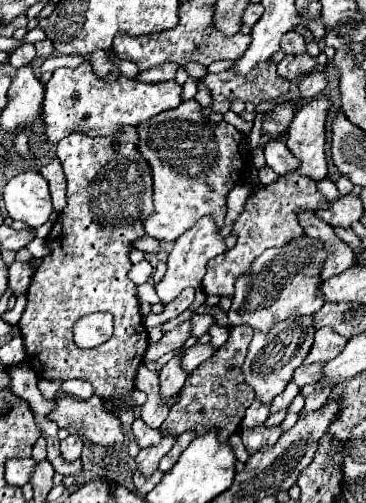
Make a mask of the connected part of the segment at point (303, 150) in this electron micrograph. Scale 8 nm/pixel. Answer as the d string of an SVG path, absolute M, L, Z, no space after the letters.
M326 98L310 100L302 104L294 120L288 126L286 146L300 160L296 168L298 174L308 176L310 180L326 178L326 158L324 158L324 142L326 142L326 110L330 102Z

